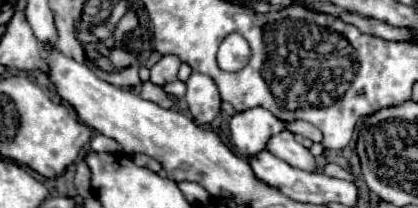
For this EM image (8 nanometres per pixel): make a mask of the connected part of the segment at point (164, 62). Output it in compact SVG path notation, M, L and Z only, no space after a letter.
M164 56L150 72L150 82L156 84L156 86L164 86L168 82L174 82L176 80L176 74L178 74L178 68L180 68L180 58L176 56Z

